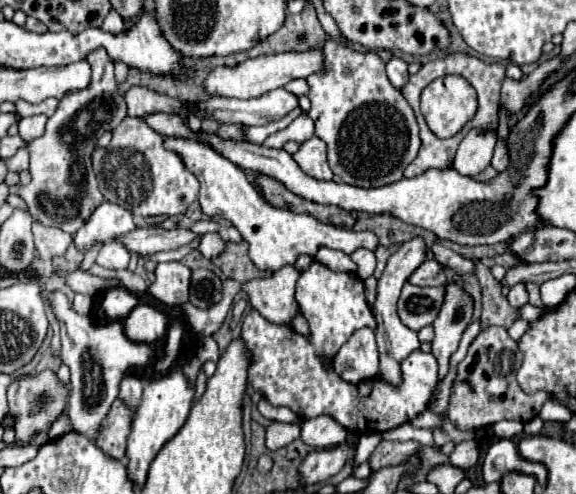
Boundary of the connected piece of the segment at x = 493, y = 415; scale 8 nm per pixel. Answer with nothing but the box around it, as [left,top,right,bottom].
[447,326,549,430]

